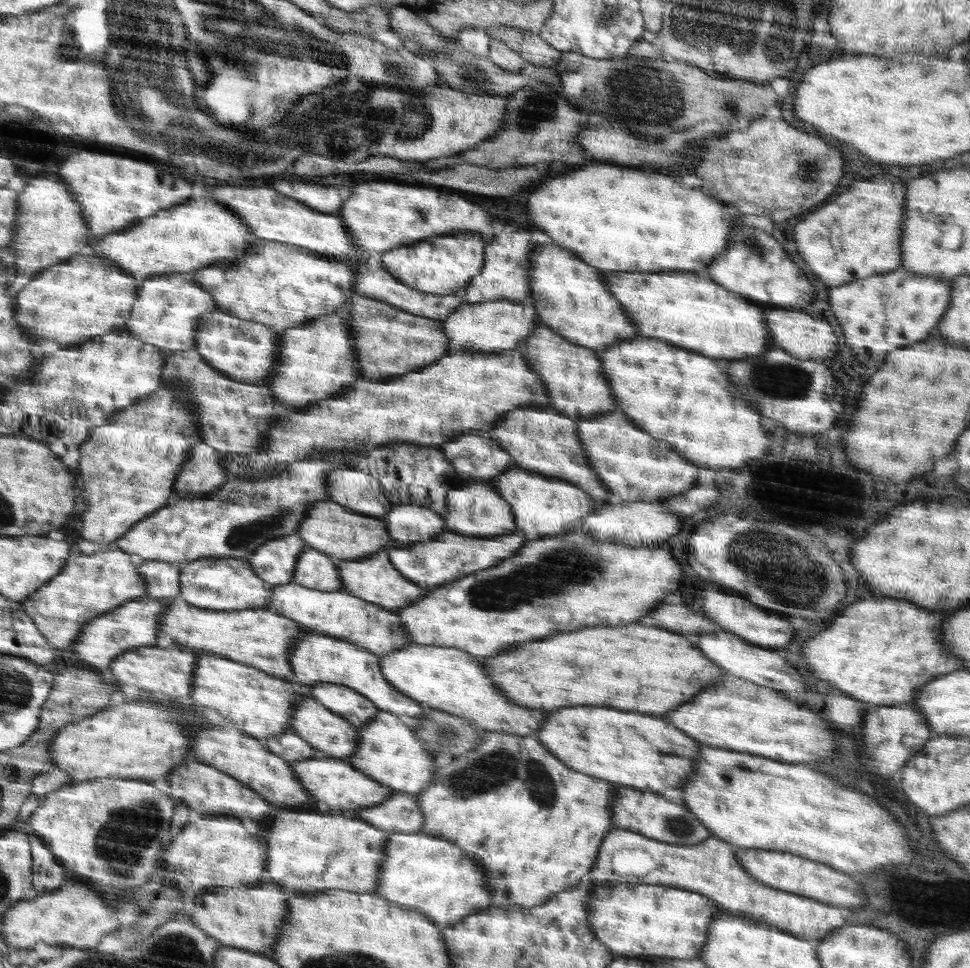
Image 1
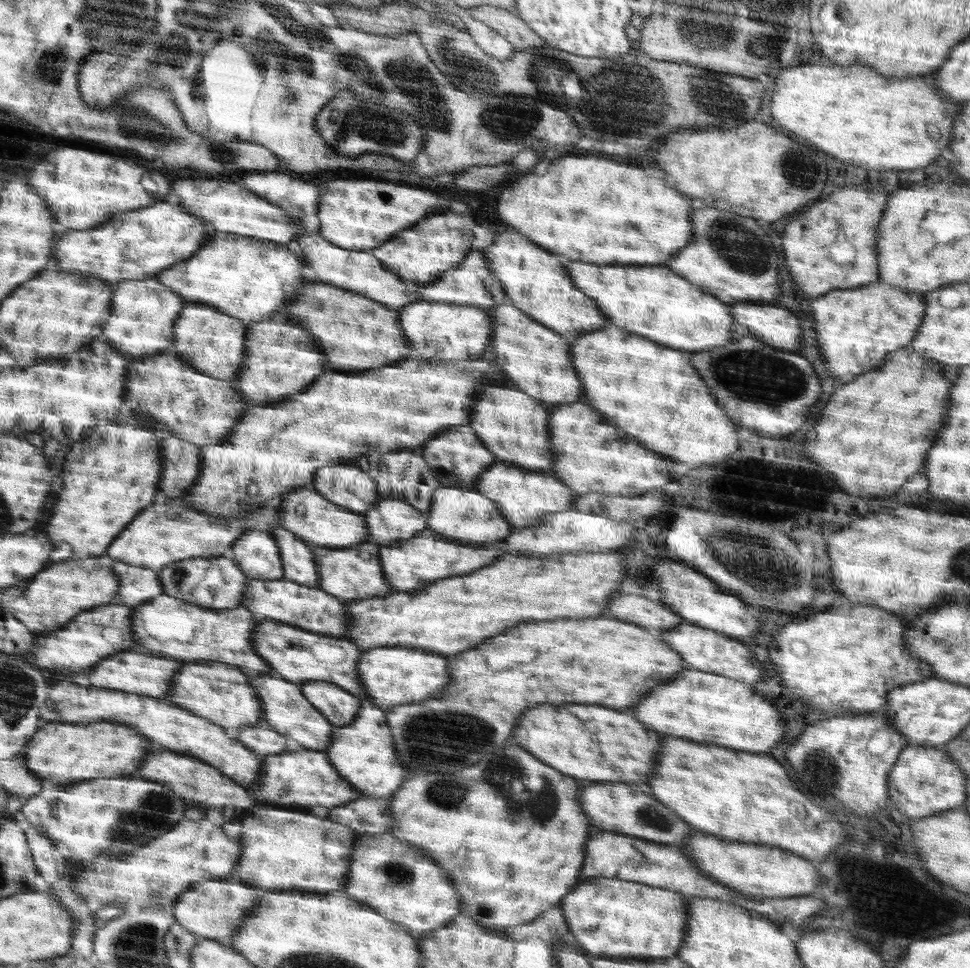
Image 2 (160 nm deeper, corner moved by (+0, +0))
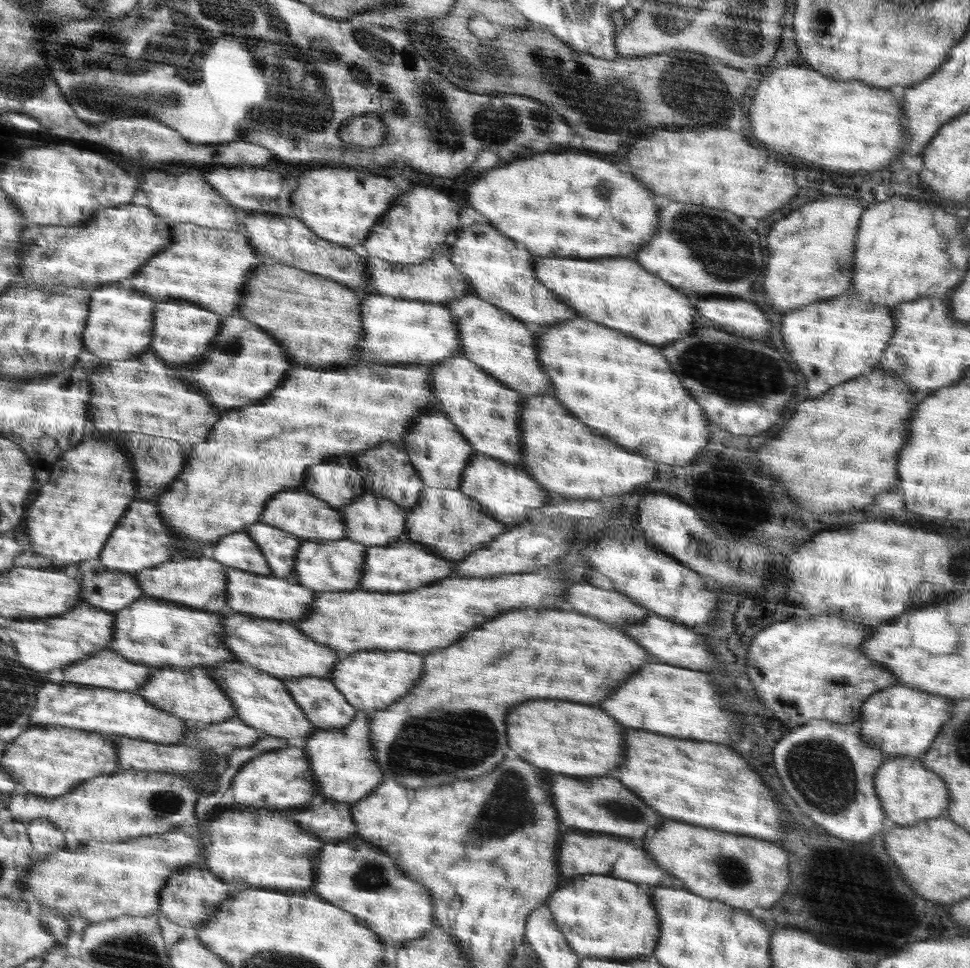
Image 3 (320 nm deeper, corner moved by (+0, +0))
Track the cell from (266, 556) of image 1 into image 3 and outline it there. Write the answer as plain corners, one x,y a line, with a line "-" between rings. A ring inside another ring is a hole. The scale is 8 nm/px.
244,530
229,534
212,546
209,555
218,562
225,563
233,569
245,570
249,573
270,575
271,568
258,545

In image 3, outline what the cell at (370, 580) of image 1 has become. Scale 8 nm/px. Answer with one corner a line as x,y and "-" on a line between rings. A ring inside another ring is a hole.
346,538
337,541
303,540
297,550
294,580
302,586
319,592
340,592
358,589
364,577
365,556
368,547

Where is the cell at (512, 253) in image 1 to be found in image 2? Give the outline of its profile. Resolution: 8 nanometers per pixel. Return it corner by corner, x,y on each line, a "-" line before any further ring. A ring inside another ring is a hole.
483,248
472,249
466,254
461,265
453,269
448,269
444,272
444,276
438,277
431,283
420,283
416,285
417,292
419,292
422,301
441,302
452,305
466,304
488,308
508,301
504,286
489,271
487,260
485,260
485,250

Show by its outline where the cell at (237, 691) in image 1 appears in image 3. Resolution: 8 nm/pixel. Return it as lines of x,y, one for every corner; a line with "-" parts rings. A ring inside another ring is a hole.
174,667
154,669
149,681
134,691
145,698
152,706
182,718
194,725
209,725
220,721
228,721
236,716
236,706
228,694
213,681
207,667

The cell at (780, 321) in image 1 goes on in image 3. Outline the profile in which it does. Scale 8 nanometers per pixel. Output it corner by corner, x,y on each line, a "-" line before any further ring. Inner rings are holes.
697,299
697,314
746,336
766,336
770,323
753,300

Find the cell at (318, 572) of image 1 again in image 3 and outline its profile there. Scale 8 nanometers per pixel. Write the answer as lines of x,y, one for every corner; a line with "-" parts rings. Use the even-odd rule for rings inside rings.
261,520
244,528
244,531
265,556
272,575
294,579
297,550
300,549
303,540
295,534
270,526

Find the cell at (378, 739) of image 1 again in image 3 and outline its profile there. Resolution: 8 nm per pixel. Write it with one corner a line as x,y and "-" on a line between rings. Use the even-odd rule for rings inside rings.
362,710
355,720
341,729
316,730
301,745
309,757
317,789
325,800
355,803
365,799
385,780
382,769
377,765
377,753
370,738
369,720
371,713

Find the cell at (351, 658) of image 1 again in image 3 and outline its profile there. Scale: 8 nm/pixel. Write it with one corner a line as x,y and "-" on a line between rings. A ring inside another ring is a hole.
230,610
223,611
225,615
221,620
223,638
226,647
234,652
241,663
247,662
254,668
274,675
280,679
284,677
315,676
329,678
333,666
341,660
338,652
314,642
308,634
288,621
254,617
248,613
236,613

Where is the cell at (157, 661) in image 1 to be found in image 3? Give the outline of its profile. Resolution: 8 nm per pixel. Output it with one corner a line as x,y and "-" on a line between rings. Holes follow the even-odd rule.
102,652
86,662
76,662
62,670
62,678
72,684
88,684
98,688
112,688
112,690
140,689
154,668
138,662
124,660
114,652

